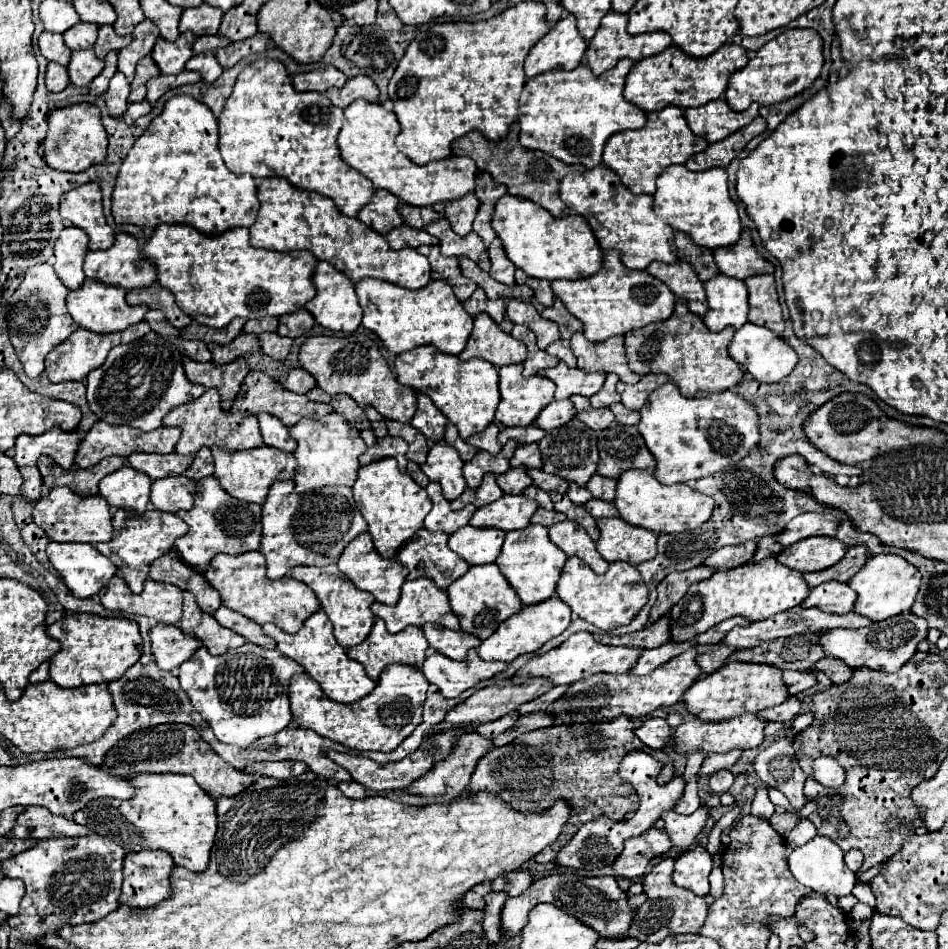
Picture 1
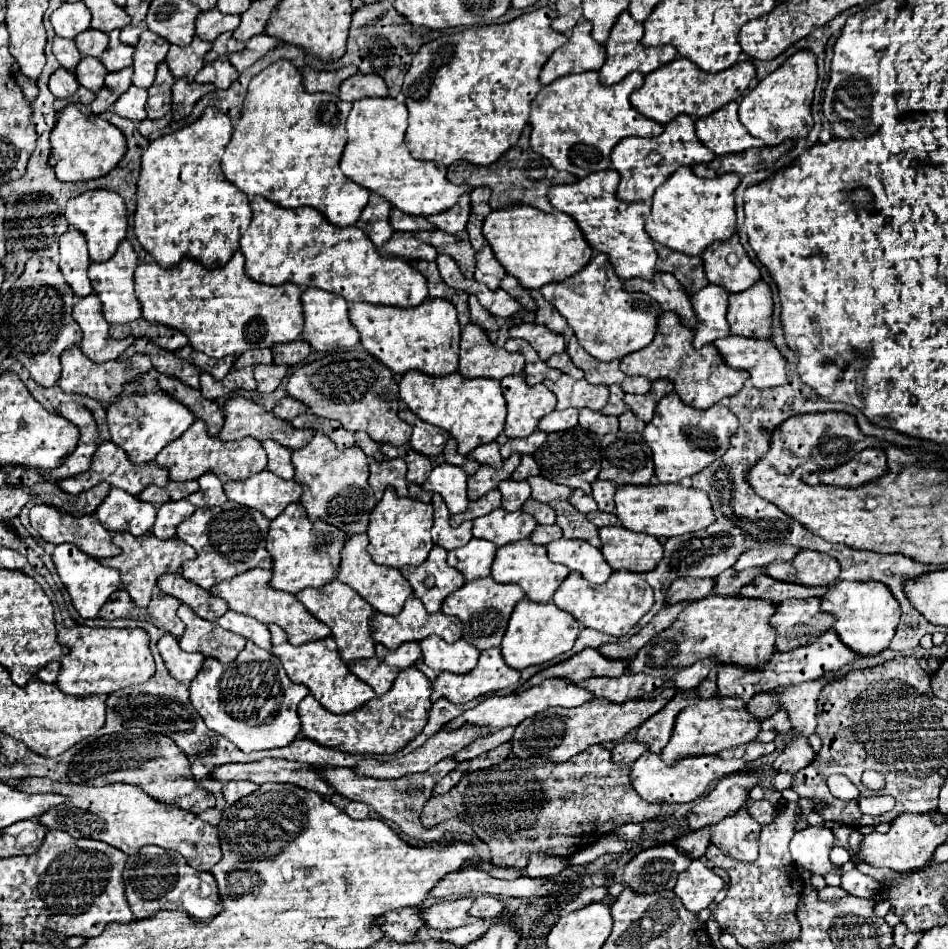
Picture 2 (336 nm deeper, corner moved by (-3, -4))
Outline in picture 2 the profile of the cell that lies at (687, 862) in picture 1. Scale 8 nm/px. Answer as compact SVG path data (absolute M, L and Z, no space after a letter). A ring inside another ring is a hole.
M691 861L691 865L683 873L679 873L673 891L683 901L683 907L687 911L699 913L713 903L715 895L721 889L723 879L713 869L709 869L701 861Z

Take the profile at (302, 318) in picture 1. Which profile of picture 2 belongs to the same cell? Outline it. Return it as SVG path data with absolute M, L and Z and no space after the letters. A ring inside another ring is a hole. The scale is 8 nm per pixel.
M297 339L293 343L281 343L271 347L271 353L275 365L297 365L305 361L305 357L311 353L311 347L307 347L303 339Z

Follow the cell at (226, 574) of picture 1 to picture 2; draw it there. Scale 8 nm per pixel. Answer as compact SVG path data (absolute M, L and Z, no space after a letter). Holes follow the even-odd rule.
M253 569L253 571L247 571L243 575L237 575L235 579L229 579L229 581L223 581L223 583L217 583L215 587L211 587L211 595L215 597L221 597L227 601L229 609L237 611L237 613L243 613L243 615L249 615L249 617L255 617L257 621L269 625L269 623L275 623L279 625L287 637L289 637L289 643L291 645L303 645L303 643L309 643L309 641L317 641L317 639L325 639L331 635L331 629L321 623L319 619L315 619L305 607L303 603L297 601L295 595L287 595L283 591L275 591L271 585L271 571L265 571L265 569Z

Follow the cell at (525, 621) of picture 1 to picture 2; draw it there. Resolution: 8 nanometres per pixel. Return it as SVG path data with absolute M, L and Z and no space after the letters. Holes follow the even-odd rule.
M521 599L509 619L501 653L509 667L515 667L517 671L523 671L531 665L541 665L551 661L553 657L569 651L575 645L575 639L579 635L579 623L569 613L561 611L553 603L535 603L531 599Z

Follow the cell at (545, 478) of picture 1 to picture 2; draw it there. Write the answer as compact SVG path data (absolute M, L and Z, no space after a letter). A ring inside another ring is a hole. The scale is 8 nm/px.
M529 477L527 483L531 485L531 497L541 503L549 503L553 499L569 499L571 489L565 485L557 485L545 477Z

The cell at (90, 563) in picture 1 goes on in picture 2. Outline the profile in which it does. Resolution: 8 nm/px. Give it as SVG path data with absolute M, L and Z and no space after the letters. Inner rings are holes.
M67 543L67 545L57 545L53 551L53 561L57 567L57 575L61 577L63 585L67 587L73 607L77 609L77 613L83 619L95 619L99 609L103 607L103 603L111 597L113 591L117 591L121 587L121 579L119 579L119 571L103 567L97 559L85 555L83 551L79 551L75 545Z

